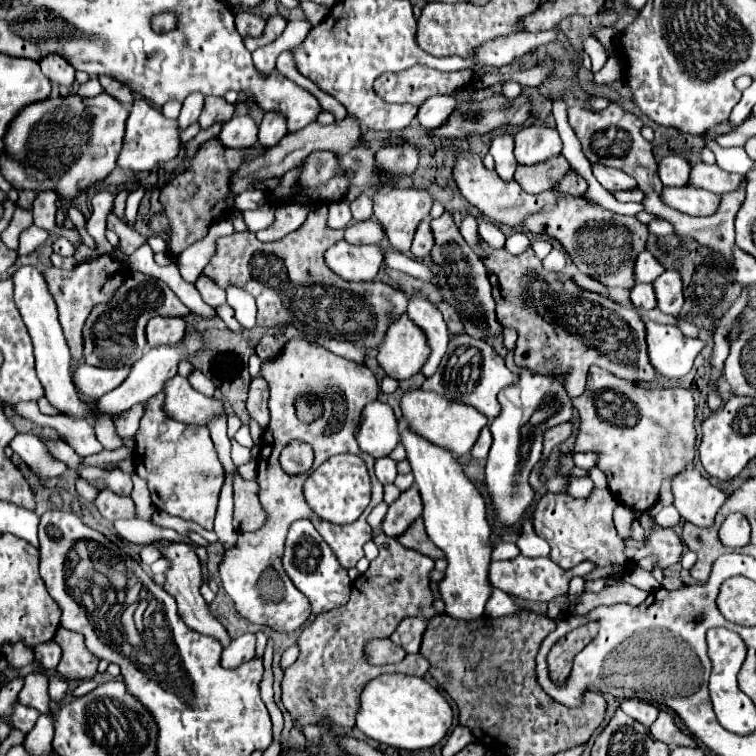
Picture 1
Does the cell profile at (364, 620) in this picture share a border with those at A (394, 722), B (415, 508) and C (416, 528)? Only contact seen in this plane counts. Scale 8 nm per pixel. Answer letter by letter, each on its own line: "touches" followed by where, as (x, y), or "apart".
A: touches (359, 699)
B: touches (388, 535)
C: touches (413, 549)

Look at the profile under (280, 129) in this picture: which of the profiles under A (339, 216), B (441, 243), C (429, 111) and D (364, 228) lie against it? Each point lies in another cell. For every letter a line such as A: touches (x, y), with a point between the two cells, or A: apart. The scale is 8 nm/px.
A: apart
B: apart
C: apart
D: apart

